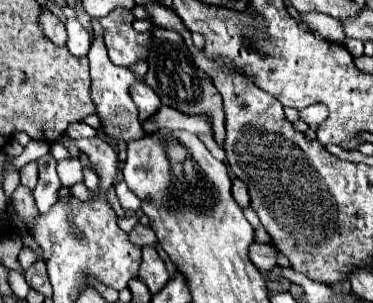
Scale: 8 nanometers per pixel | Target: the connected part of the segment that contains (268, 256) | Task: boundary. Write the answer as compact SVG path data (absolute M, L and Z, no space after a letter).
M254 241L250 245L250 259L261 272L267 272L276 267L276 251L264 243Z

